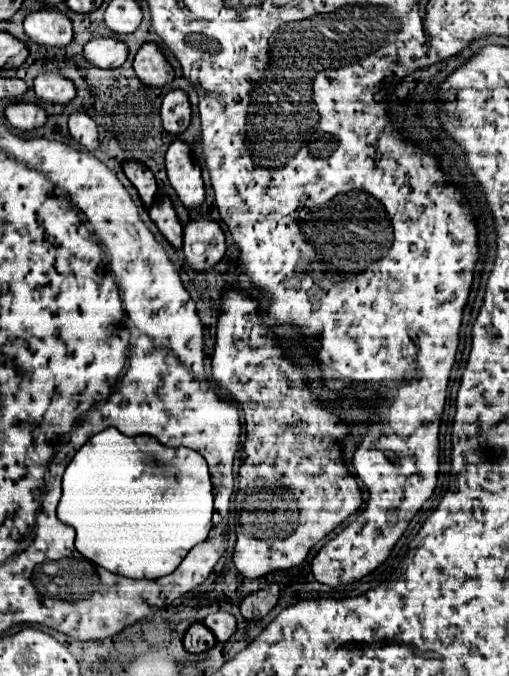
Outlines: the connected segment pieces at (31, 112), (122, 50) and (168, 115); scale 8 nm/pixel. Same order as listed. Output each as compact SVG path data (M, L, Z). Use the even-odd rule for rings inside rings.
M14 101L6 107L4 113L12 127L24 129L24 131L38 129L46 123L46 111L40 105L28 103L28 101Z
M94 37L86 43L84 57L100 69L114 69L126 61L128 47L116 37Z
M172 89L170 93L166 93L160 115L162 115L162 125L168 133L174 133L174 135L184 133L192 119L188 95L182 89Z

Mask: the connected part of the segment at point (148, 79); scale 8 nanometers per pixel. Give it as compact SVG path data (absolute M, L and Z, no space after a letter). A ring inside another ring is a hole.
M144 43L134 59L134 71L142 83L148 85L166 85L174 79L174 69L166 61L162 49L156 43Z

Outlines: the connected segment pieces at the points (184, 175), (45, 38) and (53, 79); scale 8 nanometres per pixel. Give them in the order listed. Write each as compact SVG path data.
M176 139L170 143L166 151L166 171L168 179L178 193L180 201L192 209L200 207L204 201L204 181L202 181L202 169L190 155L190 145Z
M40 9L24 19L26 35L44 47L66 47L72 41L72 21L58 11Z
M42 73L34 79L36 97L52 103L70 103L76 97L76 87L70 79L58 73Z

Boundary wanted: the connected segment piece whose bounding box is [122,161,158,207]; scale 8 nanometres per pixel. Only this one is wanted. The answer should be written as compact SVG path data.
M126 161L126 163L122 163L122 169L124 169L126 177L132 181L132 185L138 189L144 205L150 207L152 199L154 199L154 195L158 191L152 171L140 161Z

